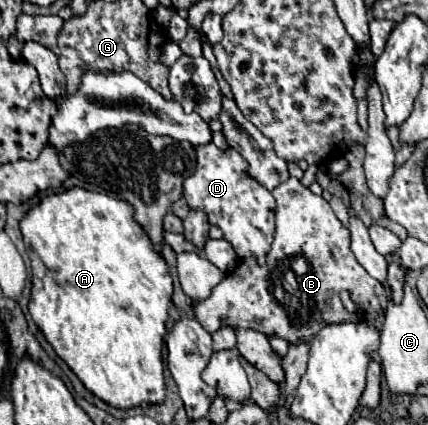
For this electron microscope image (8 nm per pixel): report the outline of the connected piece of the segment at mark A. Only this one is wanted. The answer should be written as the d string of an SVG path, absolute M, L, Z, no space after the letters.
M69 187L63 193L51 193L45 195L39 205L31 207L23 221L21 221L21 233L23 241L27 247L27 255L31 259L31 301L29 301L29 313L33 321L41 327L43 335L47 341L53 345L55 353L73 369L73 373L83 381L83 385L103 399L105 403L117 407L117 409L129 409L135 405L145 405L145 403L161 403L165 399L165 383L163 383L163 337L167 333L165 321L169 317L169 307L171 307L171 295L173 295L173 281L171 273L167 267L167 261L163 259L161 253L155 251L153 243L149 241L149 235L137 221L133 219L133 205L129 205L123 199L111 197L107 193L99 191L87 191L83 187Z

